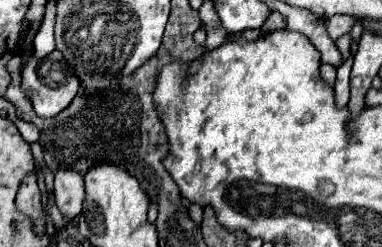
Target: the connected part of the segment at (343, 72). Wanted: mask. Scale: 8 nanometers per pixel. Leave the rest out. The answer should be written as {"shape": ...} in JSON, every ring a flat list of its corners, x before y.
{"shape":[[349,56,349,60,337,70,337,80,335,80,335,98,337,98,337,106,343,108,349,102,349,72,351,72,351,64,353,64,353,56]]}

